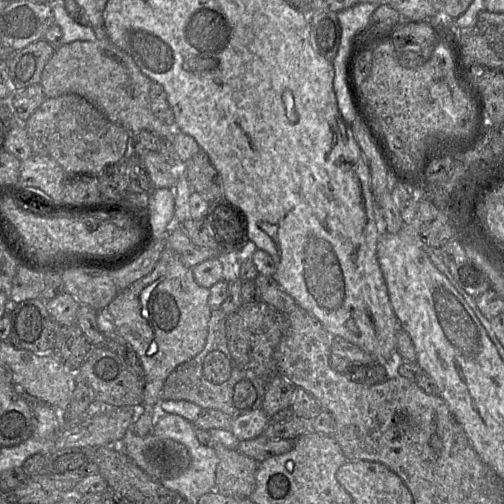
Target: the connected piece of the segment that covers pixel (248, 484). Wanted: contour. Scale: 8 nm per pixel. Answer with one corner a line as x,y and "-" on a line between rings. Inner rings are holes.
214,446
219,464
216,469
215,491
224,496
249,498
256,487
259,462
237,448

